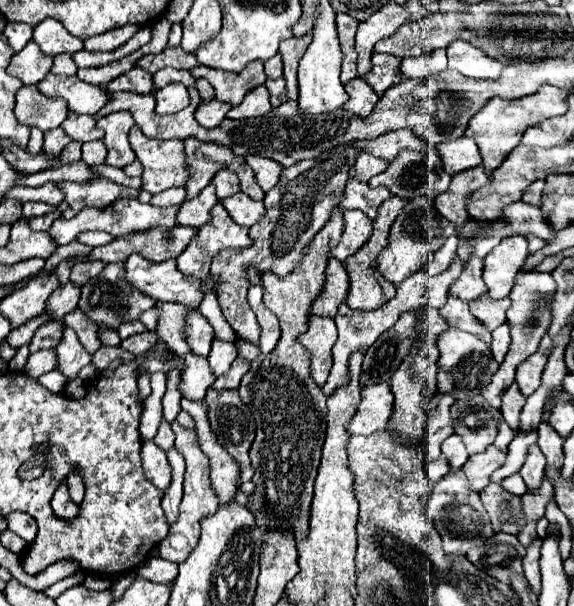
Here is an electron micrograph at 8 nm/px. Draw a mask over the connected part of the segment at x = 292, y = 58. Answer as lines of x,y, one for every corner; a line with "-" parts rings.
311,34
299,36
299,38
291,38
285,40
279,46
279,52
283,56
283,64
285,64
285,80
287,80
287,94
291,100
297,100
297,68
299,68
299,60
305,54
305,48
309,48
309,40

